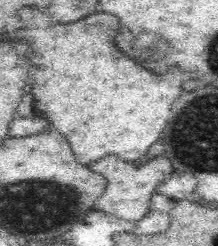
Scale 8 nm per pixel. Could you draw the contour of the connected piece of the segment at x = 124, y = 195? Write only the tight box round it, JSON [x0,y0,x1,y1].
[86,156,174,222]

